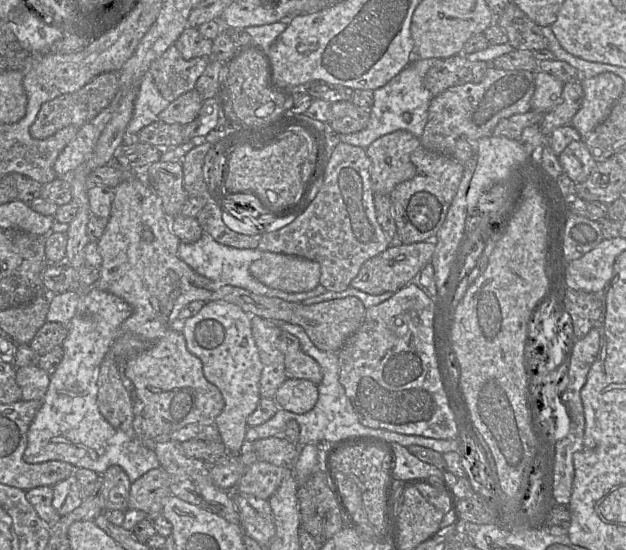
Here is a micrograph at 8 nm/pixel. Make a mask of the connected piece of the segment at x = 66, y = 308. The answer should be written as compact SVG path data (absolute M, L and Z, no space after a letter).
M93 286L86 292L67 291L50 295L50 308L46 316L47 322L62 323L68 327L68 335L62 344L63 359L50 375L50 384L43 398L43 405L28 430L28 444L23 460L29 464L46 461L68 462L76 468L86 468L103 475L112 465L120 466L127 474L130 482L134 482L152 469L160 467L154 450L144 446L137 438L128 437L114 428L101 414L97 404L98 371L124 321L132 314L130 305L116 295Z

